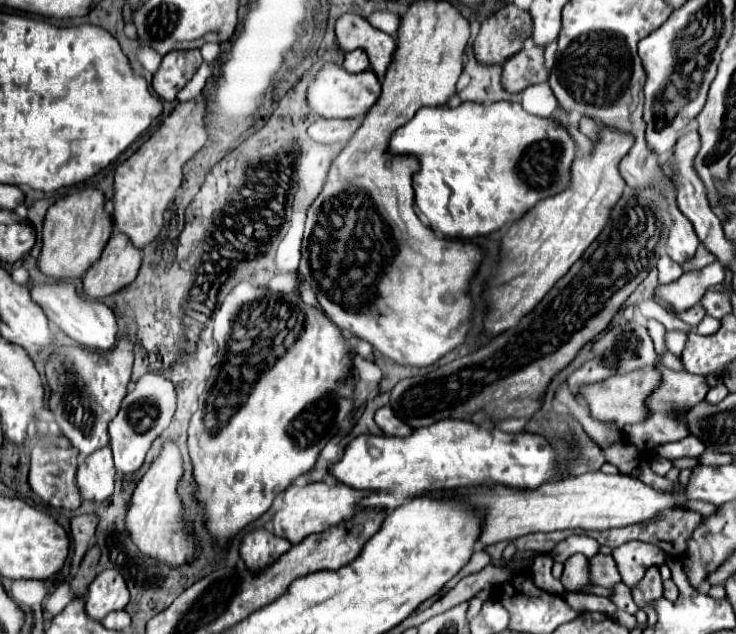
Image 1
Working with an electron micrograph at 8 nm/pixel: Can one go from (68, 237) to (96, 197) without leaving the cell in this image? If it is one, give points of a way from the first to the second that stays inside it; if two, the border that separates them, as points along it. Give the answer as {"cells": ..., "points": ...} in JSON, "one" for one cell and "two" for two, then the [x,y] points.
{"cells":"one","points":[[87,215]]}

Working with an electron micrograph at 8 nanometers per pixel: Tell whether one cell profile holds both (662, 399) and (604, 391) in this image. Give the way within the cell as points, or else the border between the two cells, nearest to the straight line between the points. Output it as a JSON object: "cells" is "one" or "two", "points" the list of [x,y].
{"cells":"two","points":[[634,423],[639,423],[649,418],[650,407],[648,407],[647,401],[652,396],[652,393],[662,384],[661,372]]}

